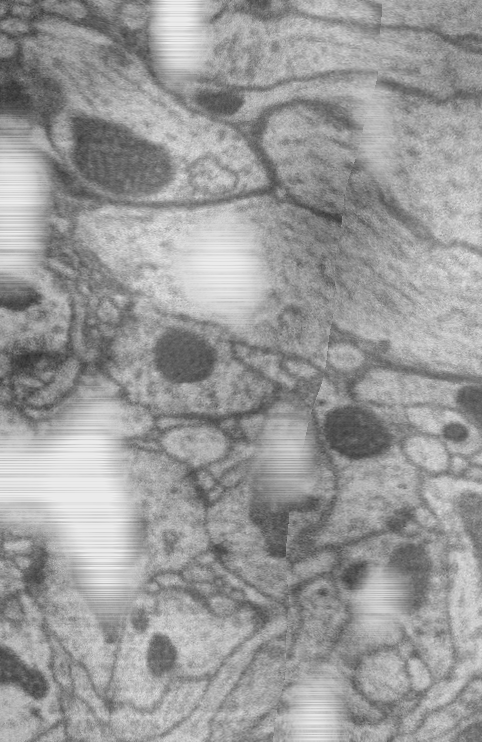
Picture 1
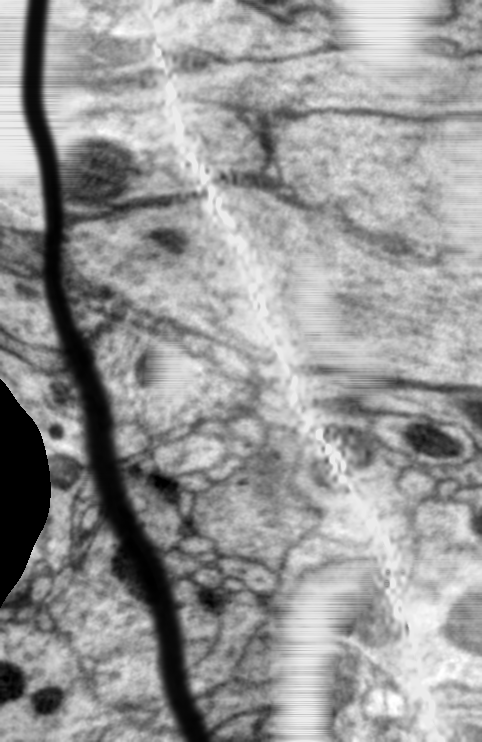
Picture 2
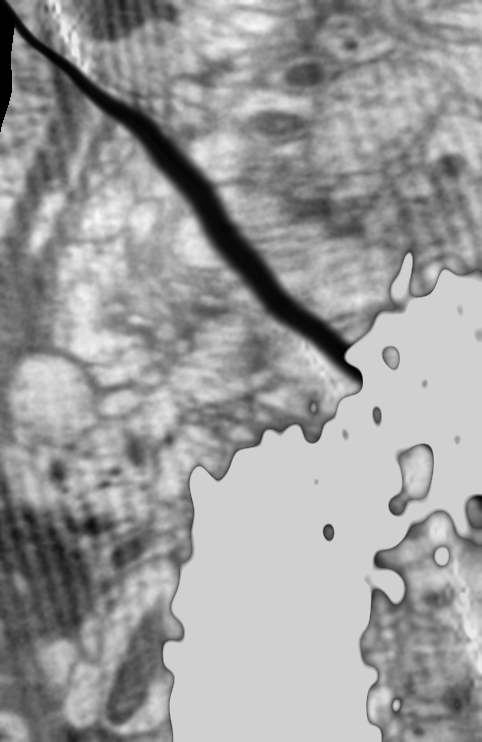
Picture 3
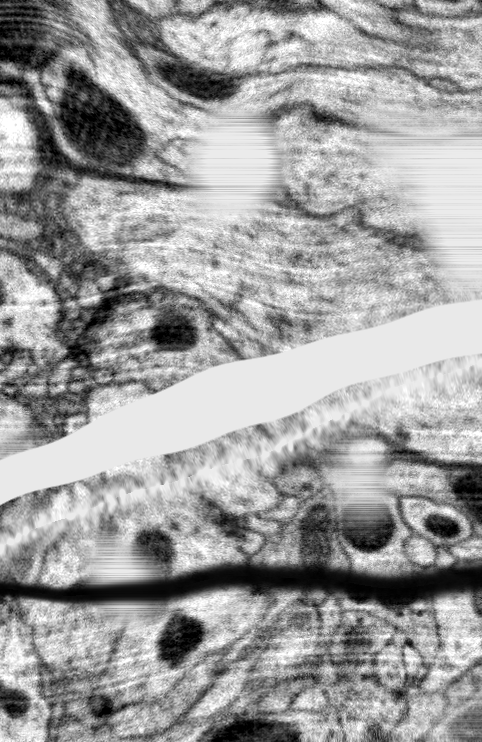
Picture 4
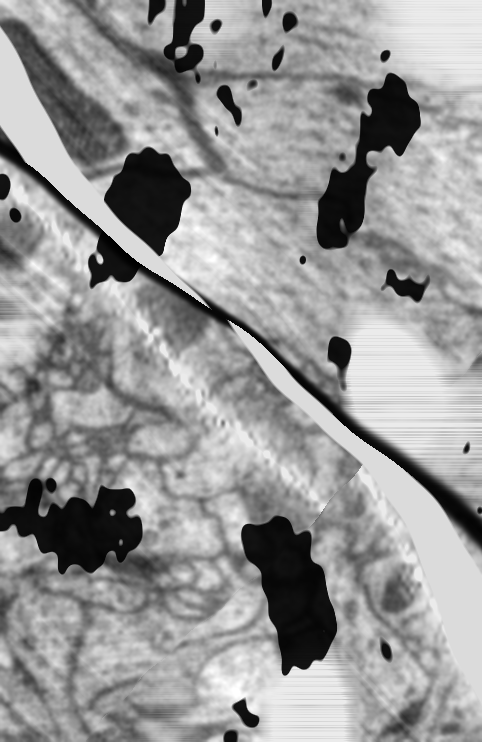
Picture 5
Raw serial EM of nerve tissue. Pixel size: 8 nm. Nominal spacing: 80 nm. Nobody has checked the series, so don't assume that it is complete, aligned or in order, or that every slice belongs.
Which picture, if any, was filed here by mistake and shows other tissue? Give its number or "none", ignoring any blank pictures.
3

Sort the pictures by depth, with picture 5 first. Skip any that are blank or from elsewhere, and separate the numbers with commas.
5, 1, 4, 2

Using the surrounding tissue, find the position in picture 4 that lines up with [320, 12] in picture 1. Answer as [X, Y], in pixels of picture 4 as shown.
[330, 0]

